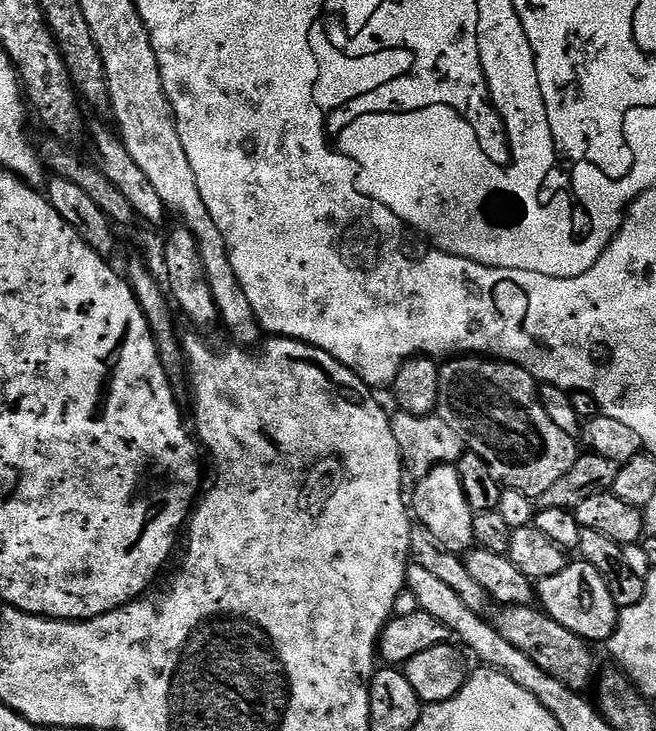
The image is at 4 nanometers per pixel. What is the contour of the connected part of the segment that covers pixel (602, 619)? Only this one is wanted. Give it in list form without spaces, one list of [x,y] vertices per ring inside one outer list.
[[[577,559],[551,578],[542,578],[535,585],[534,592],[539,607],[550,618],[554,618],[554,622],[558,622],[560,629],[570,630],[589,642],[606,642],[615,634],[621,609],[614,606],[614,598],[610,598],[610,590],[602,574],[598,574],[598,570],[594,570],[594,566],[585,560]]]

